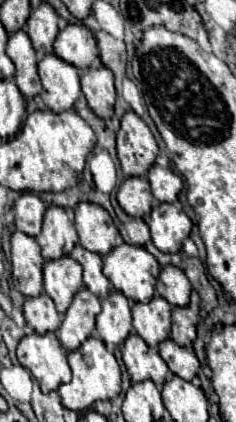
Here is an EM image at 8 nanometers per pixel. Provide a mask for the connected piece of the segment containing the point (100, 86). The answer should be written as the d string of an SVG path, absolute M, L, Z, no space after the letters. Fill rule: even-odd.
M104 64L92 66L82 70L80 76L82 92L88 100L88 106L100 116L100 118L112 118L114 116L114 74Z

